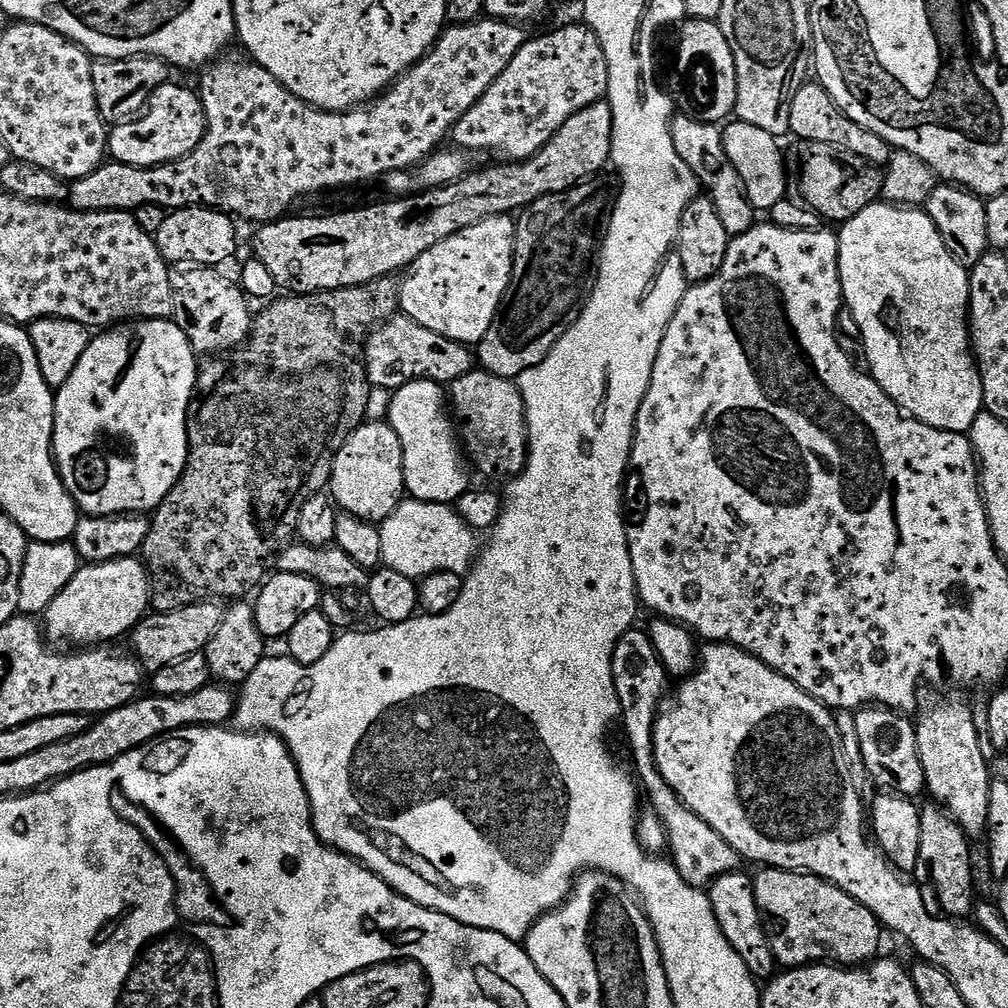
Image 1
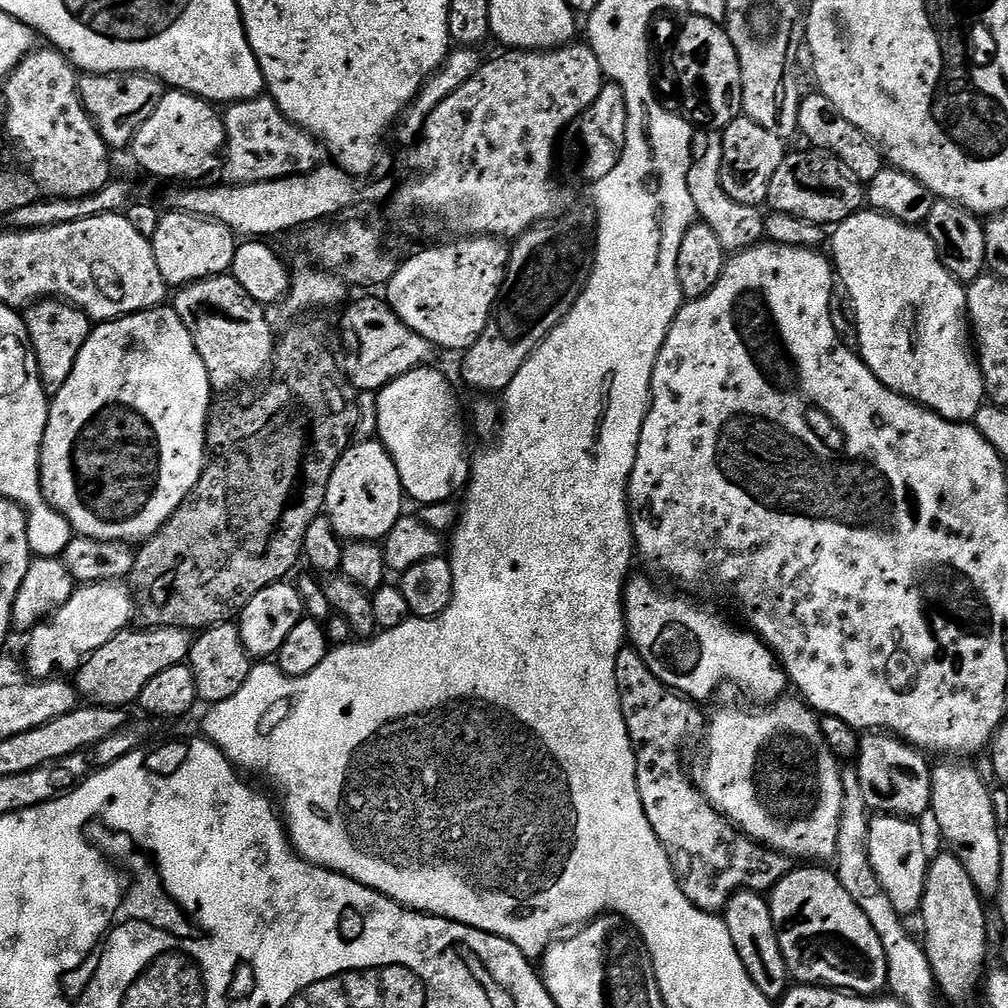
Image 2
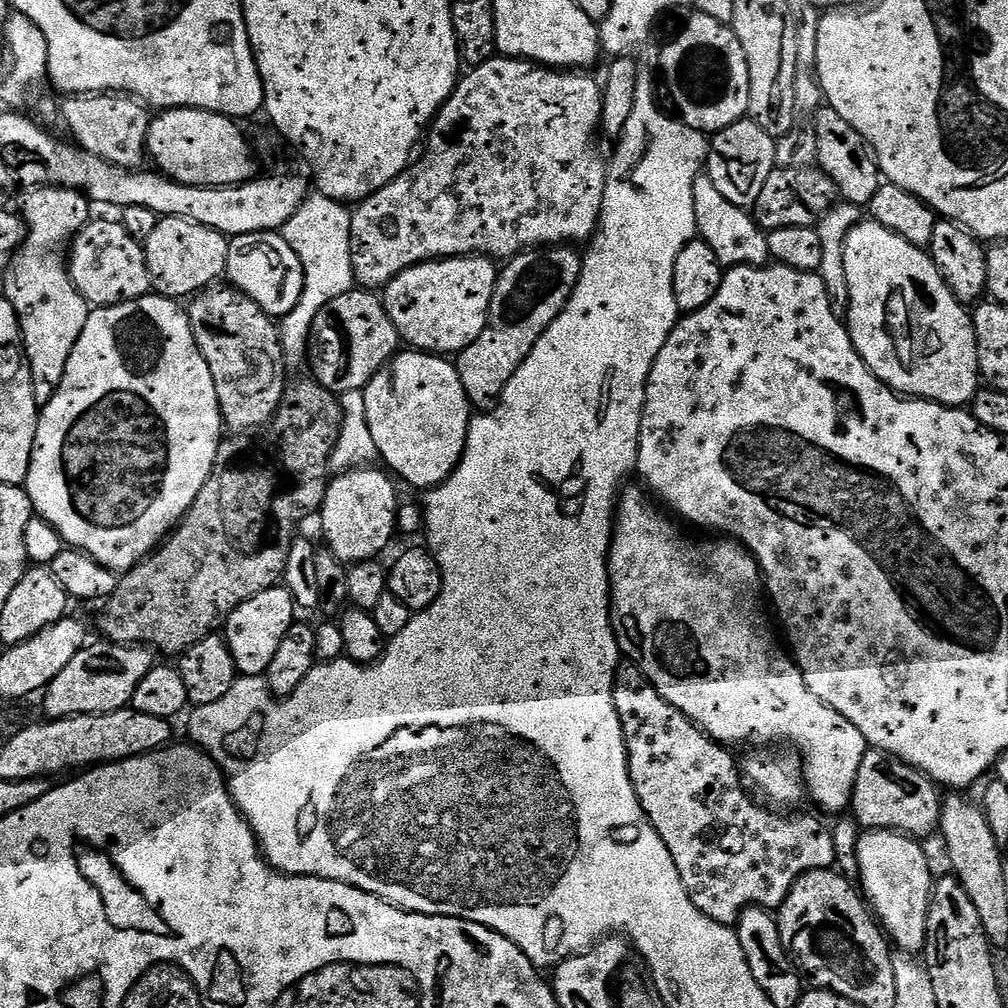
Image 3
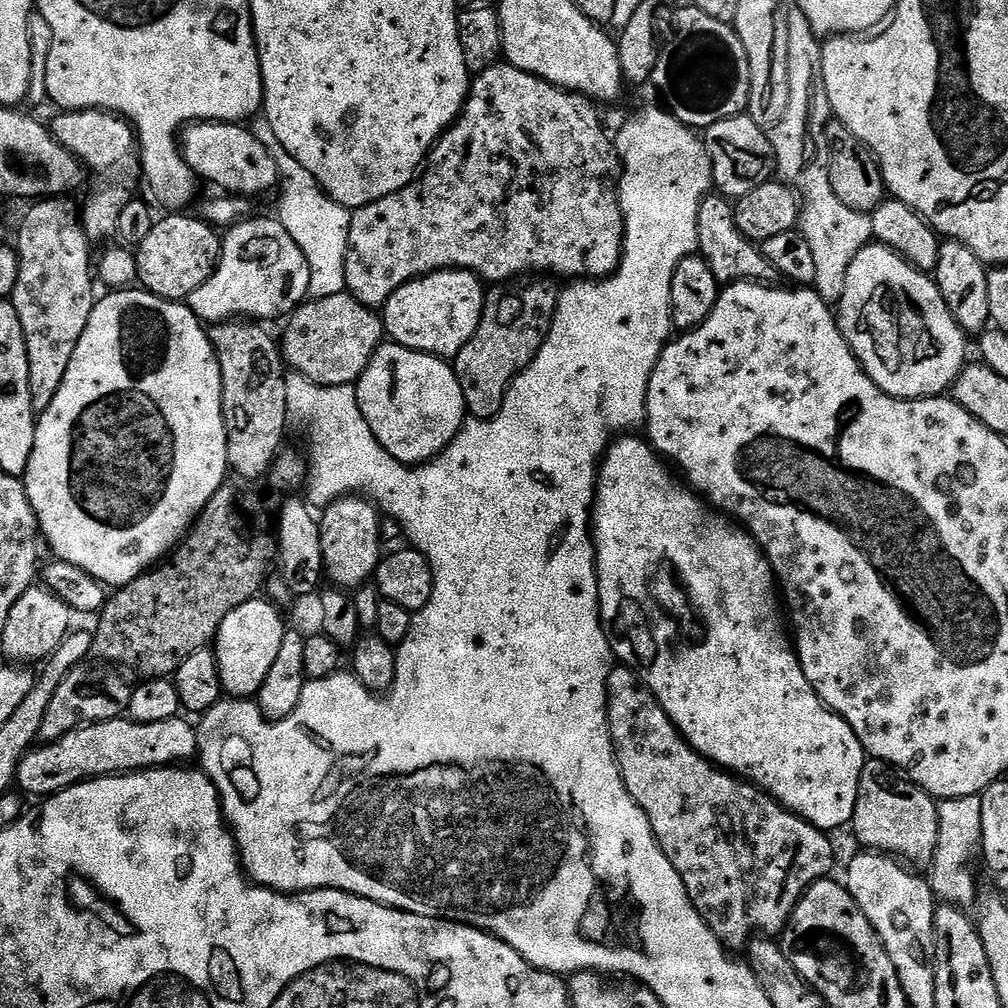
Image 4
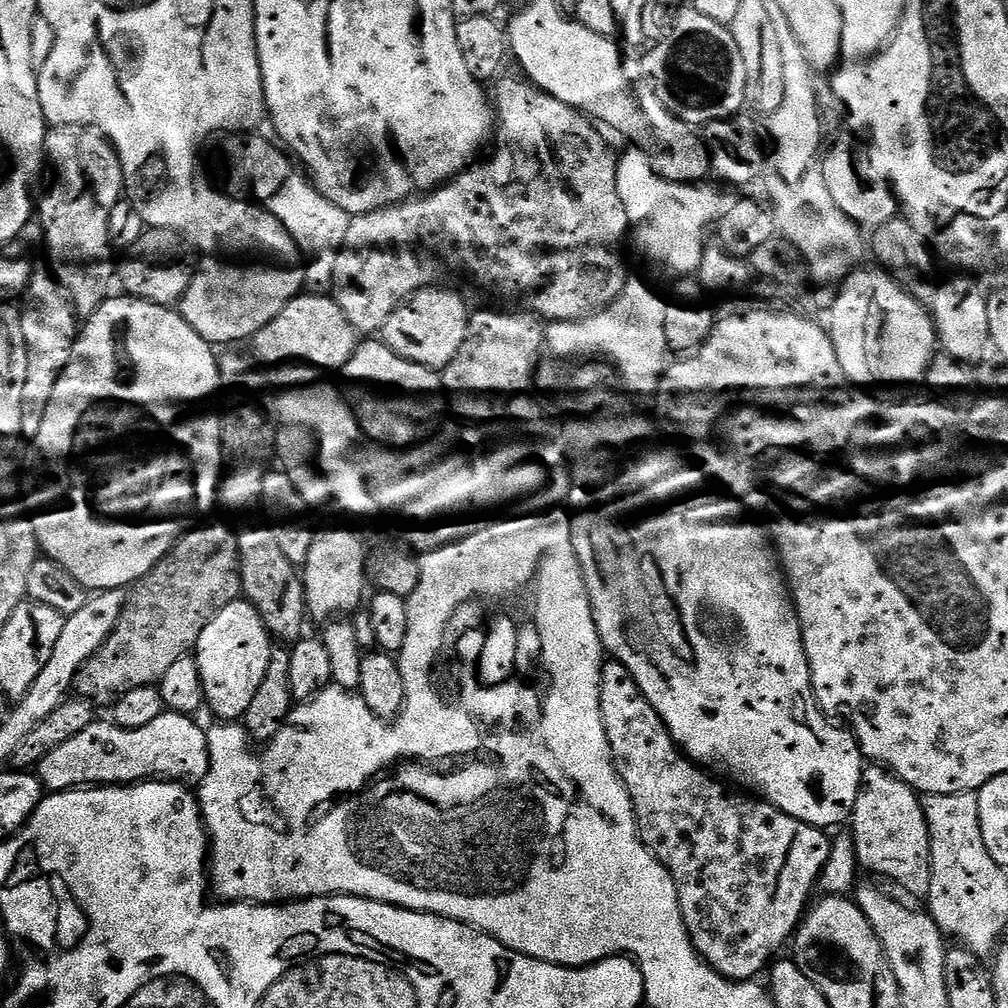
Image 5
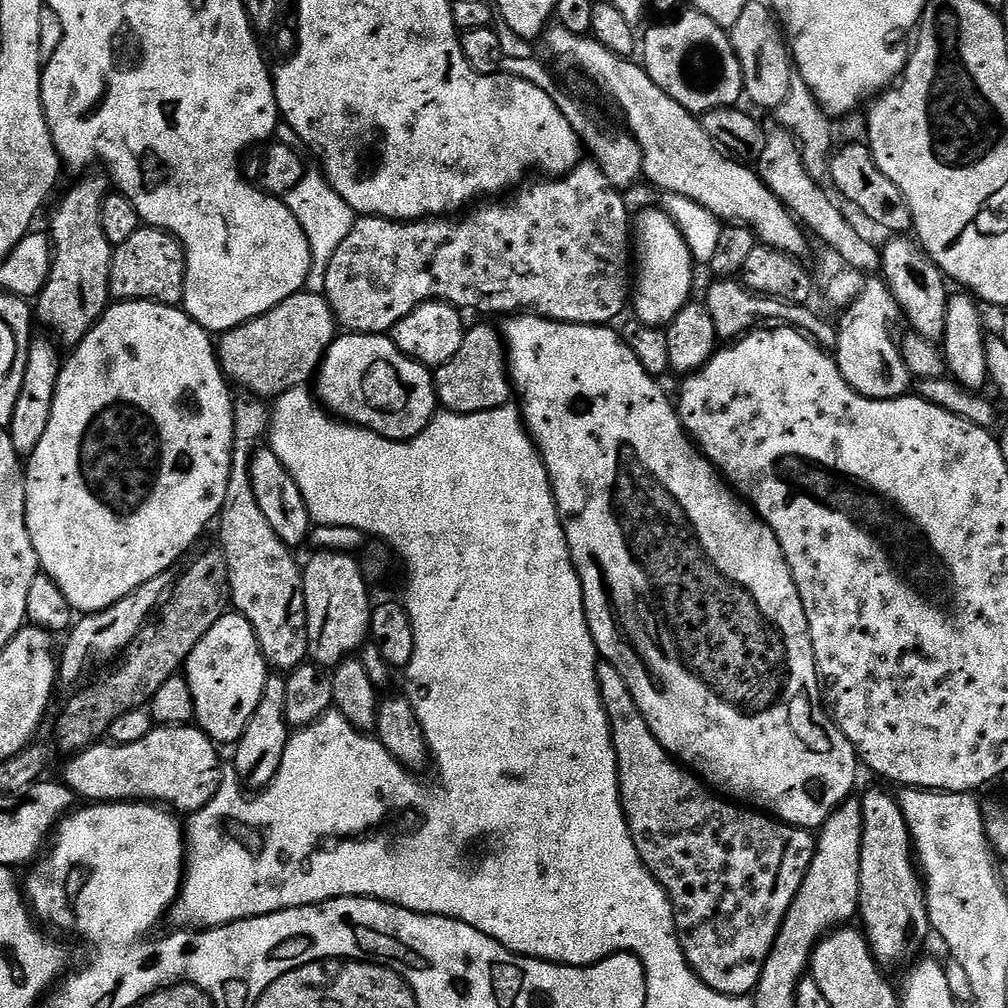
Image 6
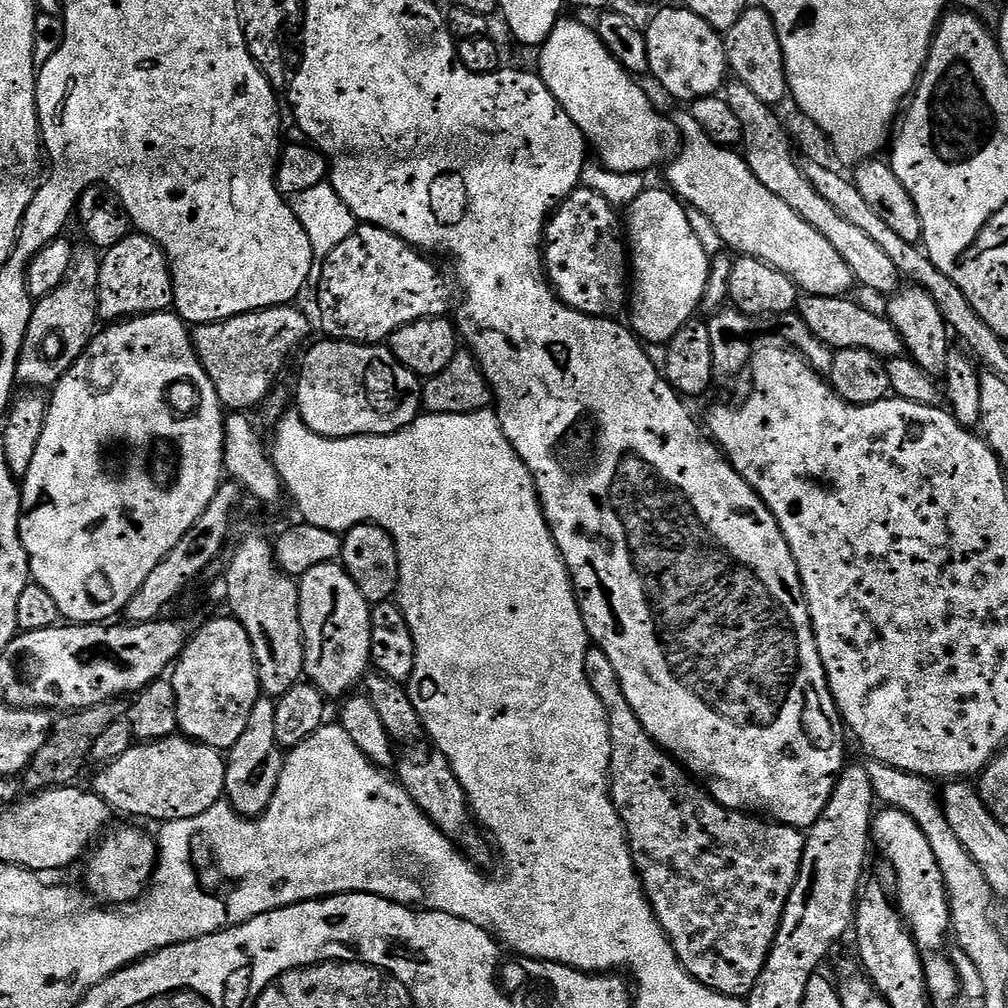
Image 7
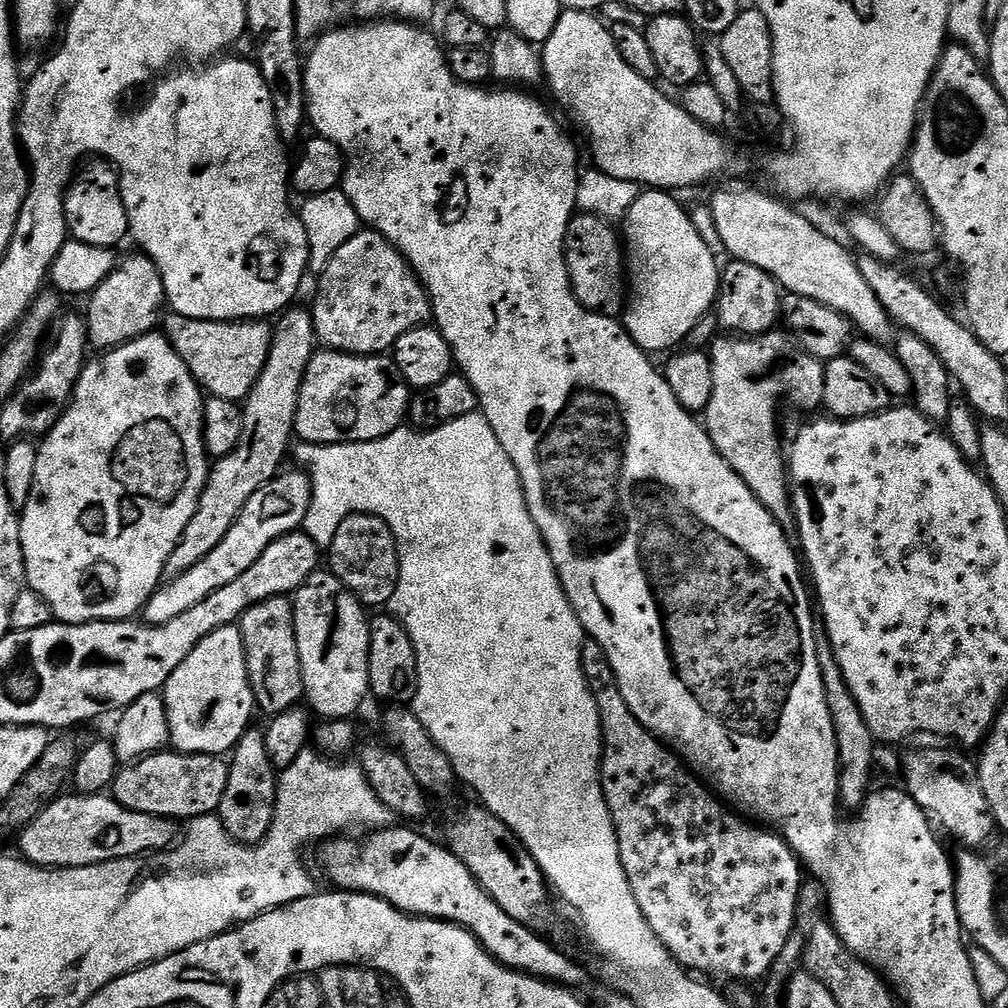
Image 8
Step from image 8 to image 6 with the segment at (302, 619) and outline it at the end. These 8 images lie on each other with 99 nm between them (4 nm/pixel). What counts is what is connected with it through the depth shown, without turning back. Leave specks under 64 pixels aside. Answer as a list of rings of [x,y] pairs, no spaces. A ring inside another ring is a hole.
[[[317,551],[315,555],[302,568],[308,611],[308,656],[313,664],[335,666],[359,653],[369,639],[374,600],[368,597],[370,584],[364,579],[355,555],[333,551]]]

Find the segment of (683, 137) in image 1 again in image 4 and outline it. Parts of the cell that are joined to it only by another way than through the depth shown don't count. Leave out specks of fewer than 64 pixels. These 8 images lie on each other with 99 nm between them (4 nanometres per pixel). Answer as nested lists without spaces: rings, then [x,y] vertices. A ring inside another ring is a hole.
[[[709,194],[704,197],[698,210],[698,242],[699,255],[710,266],[714,278],[721,284],[738,284],[741,282],[772,282],[777,279],[774,266],[766,262],[764,255],[753,241],[738,230],[736,209],[731,199],[720,194]]]

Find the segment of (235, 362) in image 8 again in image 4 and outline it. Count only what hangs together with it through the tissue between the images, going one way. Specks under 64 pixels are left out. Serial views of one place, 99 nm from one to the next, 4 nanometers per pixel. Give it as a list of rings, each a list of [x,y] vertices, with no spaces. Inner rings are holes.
[[[347,291],[321,300],[309,299],[287,320],[282,339],[285,365],[322,386],[355,385],[366,366],[370,366],[370,358],[374,358],[386,340],[383,319]]]

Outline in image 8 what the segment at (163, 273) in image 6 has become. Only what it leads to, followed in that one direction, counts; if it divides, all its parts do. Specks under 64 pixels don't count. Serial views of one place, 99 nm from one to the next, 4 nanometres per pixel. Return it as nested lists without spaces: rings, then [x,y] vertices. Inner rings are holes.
[[[121,255],[114,271],[87,297],[88,342],[93,349],[111,350],[129,344],[139,336],[157,331],[161,323],[163,308],[166,308],[162,274],[158,274],[158,266],[154,266],[149,256],[135,255]]]

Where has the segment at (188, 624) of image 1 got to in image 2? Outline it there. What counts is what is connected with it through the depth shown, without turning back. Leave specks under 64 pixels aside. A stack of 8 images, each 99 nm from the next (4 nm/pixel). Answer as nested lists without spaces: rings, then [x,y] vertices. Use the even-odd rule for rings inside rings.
[[[129,626],[120,632],[102,650],[94,650],[90,659],[74,676],[74,687],[85,701],[96,706],[123,709],[123,704],[135,705],[142,694],[142,686],[155,678],[166,666],[185,663],[192,649],[194,636],[186,628],[145,628]]]

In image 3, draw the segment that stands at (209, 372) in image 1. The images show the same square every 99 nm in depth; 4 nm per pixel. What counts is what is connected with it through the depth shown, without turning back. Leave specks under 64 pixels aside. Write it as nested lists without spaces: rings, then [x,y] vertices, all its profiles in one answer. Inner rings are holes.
[[[302,378],[293,379],[285,387],[284,401],[280,403],[280,408],[273,416],[271,424],[267,425],[260,434],[264,436],[257,435],[253,438],[248,434],[236,434],[231,437],[233,440],[225,439],[221,443],[216,455],[216,467],[213,468],[206,486],[202,486],[198,498],[194,498],[190,510],[185,514],[179,527],[155,551],[145,556],[140,563],[135,564],[129,572],[125,572],[120,576],[119,586],[114,590],[112,597],[103,605],[104,617],[100,620],[100,628],[104,631],[103,639],[105,641],[125,646],[147,646],[157,653],[165,652],[168,656],[179,658],[184,655],[186,650],[190,650],[190,646],[202,642],[202,638],[219,633],[224,625],[228,623],[230,614],[234,614],[234,610],[238,610],[238,606],[242,606],[242,602],[277,587],[283,581],[286,558],[290,558],[290,548],[298,538],[296,524],[302,523],[311,512],[312,515],[319,513],[322,502],[326,498],[326,490],[330,479],[330,461],[344,421],[344,411],[337,393],[326,390],[314,378],[300,379]]]

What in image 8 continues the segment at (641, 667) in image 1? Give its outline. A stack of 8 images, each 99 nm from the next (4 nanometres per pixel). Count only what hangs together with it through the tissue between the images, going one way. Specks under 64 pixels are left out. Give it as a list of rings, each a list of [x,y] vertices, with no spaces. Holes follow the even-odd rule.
[[[591,638],[585,639],[580,651],[580,665],[600,715],[600,742],[602,745],[600,754],[600,785],[604,791],[606,806],[610,810],[610,818],[616,827],[618,854],[622,862],[622,870],[626,874],[626,882],[630,882],[630,890],[634,894],[634,902],[638,902],[638,910],[642,910],[642,918],[648,923],[650,930],[654,930],[658,942],[662,942],[662,946],[666,946],[666,950],[679,962],[681,968],[689,973],[699,974],[701,977],[721,976],[724,980],[736,980],[732,982],[752,982],[748,980],[760,979],[760,981],[763,981],[771,973],[778,954],[782,954],[789,936],[793,935],[795,929],[792,927],[796,924],[798,897],[802,891],[802,883],[800,884],[802,865],[796,859],[795,854],[793,854],[792,847],[779,834],[771,830],[765,830],[760,826],[753,826],[747,819],[741,818],[735,811],[725,807],[681,763],[675,751],[669,750],[657,737],[641,726],[638,718],[634,718],[630,706],[626,706],[626,698],[622,698],[622,694],[618,690],[618,682],[614,678],[614,670],[606,658],[606,650],[602,650],[602,646],[598,646],[598,642],[594,642]]]

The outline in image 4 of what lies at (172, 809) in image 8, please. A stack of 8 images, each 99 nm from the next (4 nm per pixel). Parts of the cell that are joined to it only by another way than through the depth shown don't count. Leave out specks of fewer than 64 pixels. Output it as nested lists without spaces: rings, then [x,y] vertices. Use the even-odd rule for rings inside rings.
[[[127,718],[107,720],[101,724],[86,724],[83,728],[76,728],[70,734],[58,738],[53,744],[41,743],[25,752],[16,771],[15,783],[20,784],[21,793],[29,792],[32,796],[47,798],[65,788],[73,788],[75,784],[82,784],[85,780],[94,780],[97,776],[114,776],[139,772],[149,768],[167,768],[180,766],[197,755],[196,728],[188,725],[184,718],[167,720],[166,722],[146,722],[139,724]]]

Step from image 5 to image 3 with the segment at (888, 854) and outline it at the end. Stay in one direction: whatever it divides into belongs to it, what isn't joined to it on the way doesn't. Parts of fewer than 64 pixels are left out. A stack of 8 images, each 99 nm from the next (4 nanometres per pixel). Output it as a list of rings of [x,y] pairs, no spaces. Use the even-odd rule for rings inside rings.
[[[869,750],[862,758],[862,766],[858,766],[850,812],[861,829],[877,828],[902,832],[913,838],[925,838],[939,829],[941,803],[942,796],[937,785],[919,770],[903,764],[895,756]]]

